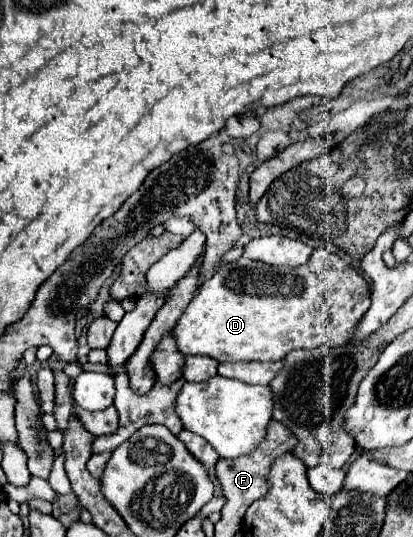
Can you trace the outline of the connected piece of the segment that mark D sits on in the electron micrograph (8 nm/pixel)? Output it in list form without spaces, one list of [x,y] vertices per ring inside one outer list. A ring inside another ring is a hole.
[[[317,248],[309,260],[309,264],[301,268],[289,266],[269,266],[259,260],[239,258],[237,262],[223,264],[213,278],[205,280],[199,288],[199,294],[189,302],[183,312],[179,324],[173,328],[173,336],[177,338],[177,348],[189,354],[205,354],[215,358],[217,362],[241,362],[241,360],[259,360],[271,362],[285,358],[295,348],[319,348],[319,346],[343,346],[347,344],[353,328],[367,312],[371,304],[371,292],[365,280],[357,274],[353,266],[349,266],[337,254],[327,252],[325,248]]]

